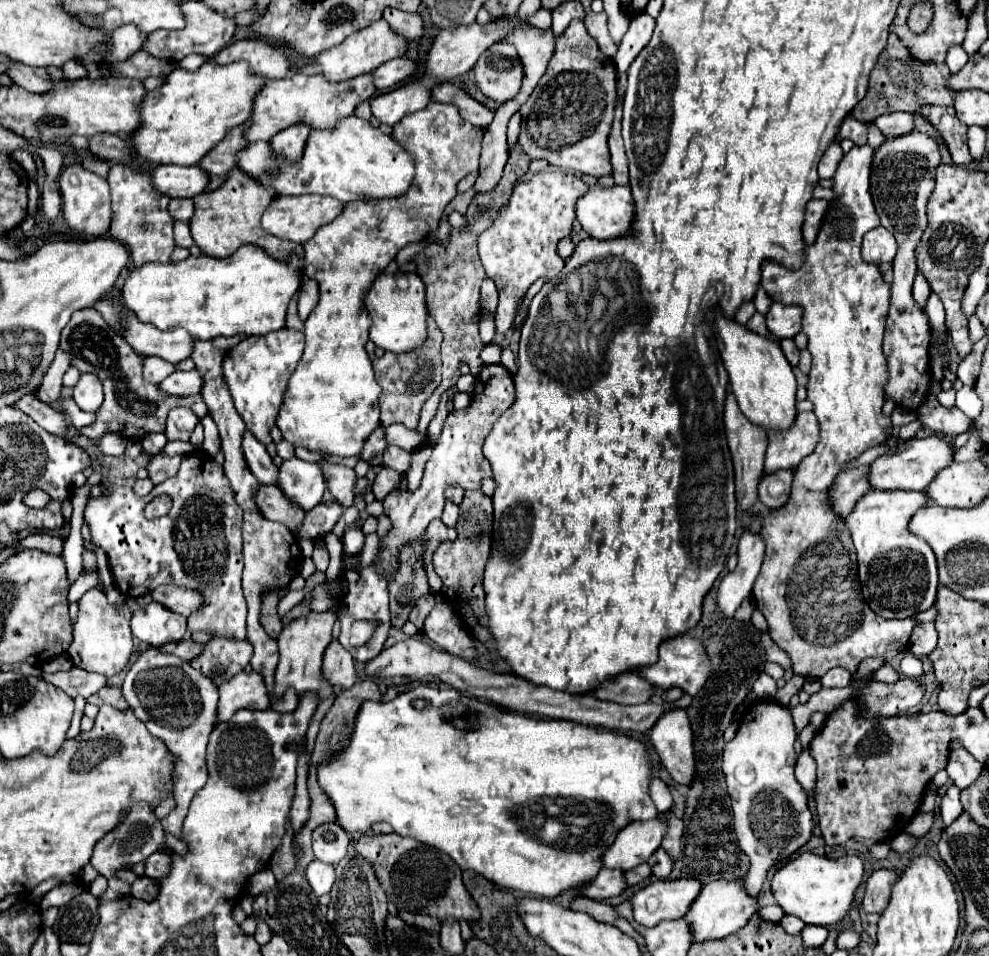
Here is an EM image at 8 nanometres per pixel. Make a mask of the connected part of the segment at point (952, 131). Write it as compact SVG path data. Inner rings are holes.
M924 104L916 110L916 114L924 116L942 136L944 144L948 146L948 152L952 156L952 162L962 166L972 162L972 156L966 146L966 124L962 124L956 116L956 110L952 106L932 106Z

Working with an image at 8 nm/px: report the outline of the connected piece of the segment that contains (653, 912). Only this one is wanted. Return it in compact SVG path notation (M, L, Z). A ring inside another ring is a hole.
M692 878L650 882L630 898L634 920L646 928L656 926L662 920L678 920L698 892L700 882Z

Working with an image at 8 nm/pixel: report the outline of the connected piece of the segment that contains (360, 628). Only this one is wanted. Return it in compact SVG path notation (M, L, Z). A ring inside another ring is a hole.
M355 621L352 624L350 643L352 646L362 646L370 640L370 636L374 634L376 624L368 621Z

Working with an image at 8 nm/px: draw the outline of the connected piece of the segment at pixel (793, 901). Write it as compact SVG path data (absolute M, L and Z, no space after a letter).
M802 852L796 858L786 860L784 866L774 872L770 890L778 906L782 906L786 914L794 914L806 924L830 926L840 922L848 912L854 892L862 880L862 872L864 872L864 864L858 856L832 860L826 856Z

